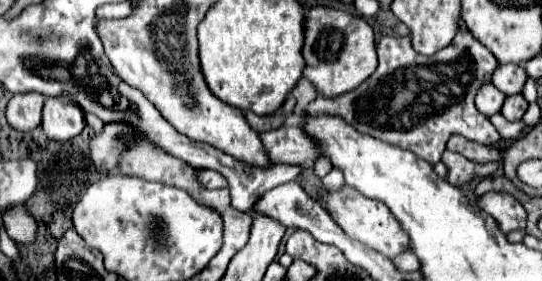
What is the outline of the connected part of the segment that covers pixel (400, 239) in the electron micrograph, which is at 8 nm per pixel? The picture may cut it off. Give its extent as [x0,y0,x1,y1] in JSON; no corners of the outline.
[323,185,409,259]

